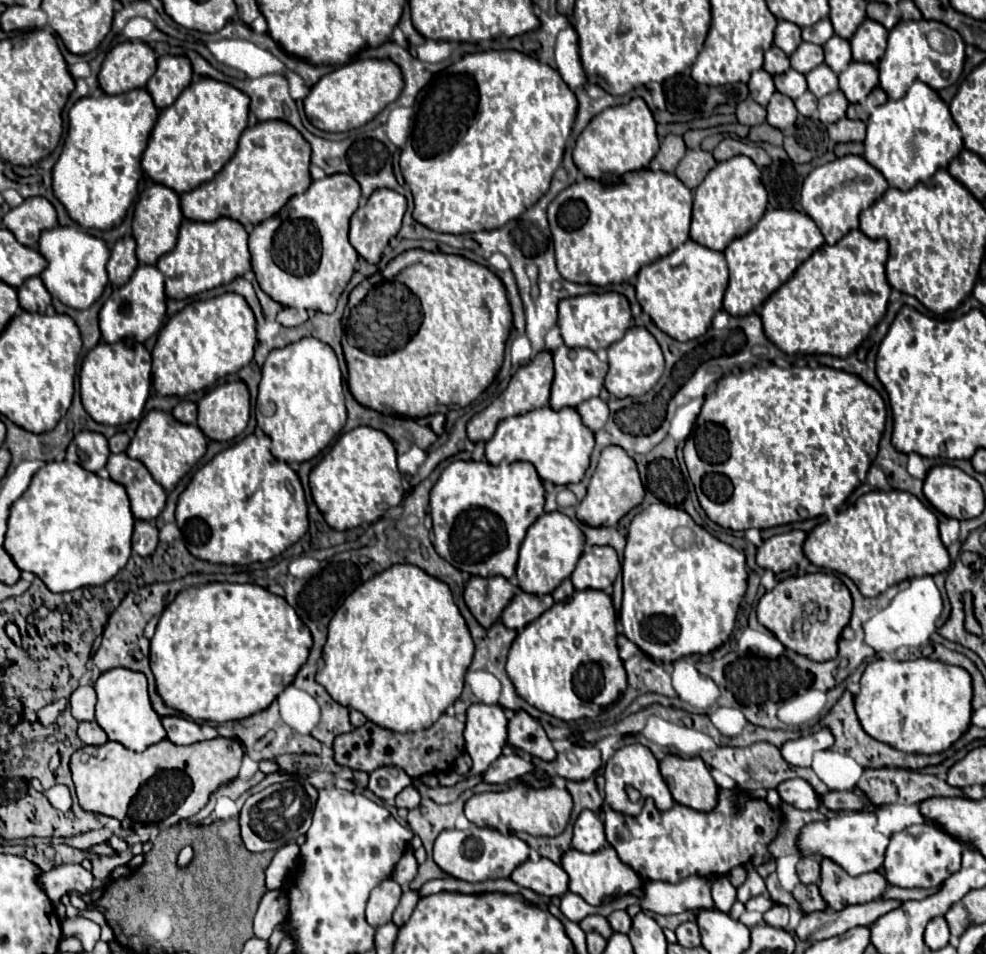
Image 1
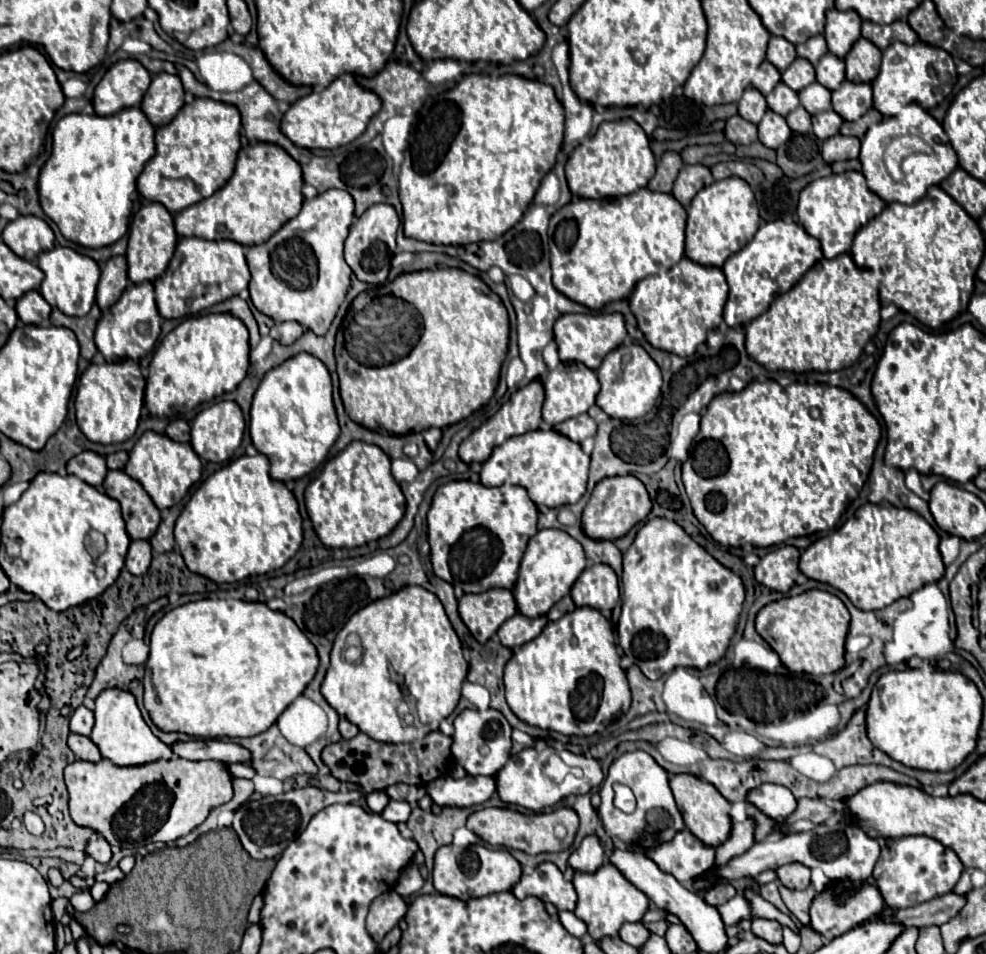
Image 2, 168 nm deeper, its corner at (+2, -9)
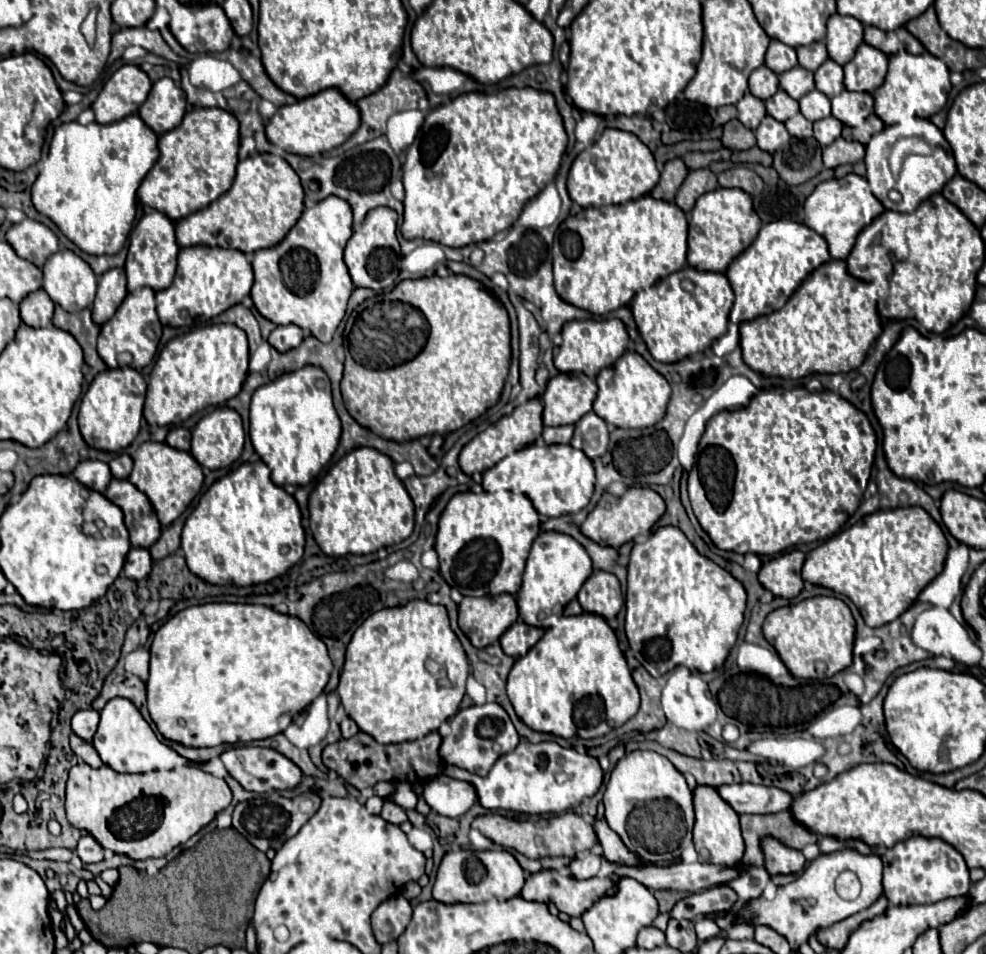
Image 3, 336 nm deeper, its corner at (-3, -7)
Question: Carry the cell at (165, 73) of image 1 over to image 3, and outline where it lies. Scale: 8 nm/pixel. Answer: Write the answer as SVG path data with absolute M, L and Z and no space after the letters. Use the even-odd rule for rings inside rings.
M160 78L152 88L154 90L150 90L138 114L156 134L164 134L182 122L186 112L186 94L172 78Z

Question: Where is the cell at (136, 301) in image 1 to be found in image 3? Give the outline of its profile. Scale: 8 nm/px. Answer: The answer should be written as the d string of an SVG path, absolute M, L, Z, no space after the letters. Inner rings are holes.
M140 288L136 292L130 292L126 296L126 300L120 304L120 308L116 310L116 314L108 322L102 324L100 336L98 336L98 354L102 356L102 360L106 362L108 368L114 368L116 361L118 366L130 366L134 358L134 368L142 370L144 366L148 366L154 360L154 356L157 356L158 352L161 327L156 329L153 339L146 338L142 334L142 328L144 328L146 322L152 322L154 326L158 326L158 322L160 322L156 312L156 300L154 300L154 290L152 288Z

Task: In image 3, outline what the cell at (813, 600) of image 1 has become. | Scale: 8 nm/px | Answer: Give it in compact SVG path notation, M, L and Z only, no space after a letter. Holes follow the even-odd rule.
M816 596L776 608L766 616L762 630L764 638L776 648L778 656L796 678L818 678L818 668L830 678L852 664L854 616L840 598Z

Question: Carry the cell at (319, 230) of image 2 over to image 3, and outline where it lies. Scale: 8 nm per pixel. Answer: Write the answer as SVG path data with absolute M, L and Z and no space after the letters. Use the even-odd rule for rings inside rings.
M328 196L306 208L280 244L254 252L252 300L256 310L274 324L296 324L320 342L330 342L354 290L344 262L344 246L350 236L352 206L344 198Z

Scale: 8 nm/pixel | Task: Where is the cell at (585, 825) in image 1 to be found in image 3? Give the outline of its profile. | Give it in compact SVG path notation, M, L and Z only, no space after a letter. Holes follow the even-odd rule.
M584 852L584 854L578 854L570 862L570 870L578 880L594 878L598 874L598 870L600 870L600 862L602 862L602 856L592 854L592 852Z

